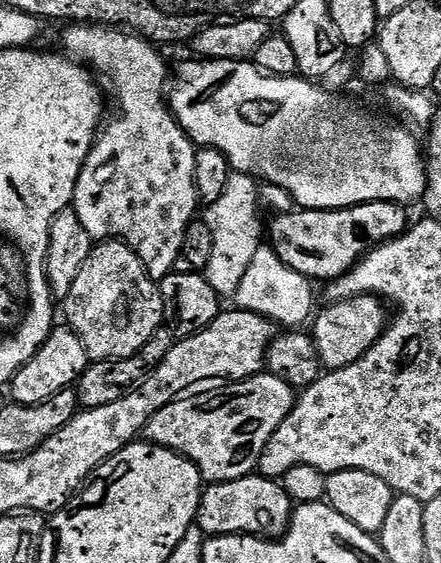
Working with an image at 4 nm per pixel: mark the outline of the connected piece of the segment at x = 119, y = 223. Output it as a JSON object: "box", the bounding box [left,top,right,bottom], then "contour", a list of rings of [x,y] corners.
{"box":[61,24,199,280],"contour":[[[69,24],[64,27],[64,30],[65,35],[61,38],[62,44],[66,46],[64,49],[74,59],[80,60],[85,64],[91,64],[94,71],[100,72],[102,70],[103,73],[110,74],[113,77],[113,86],[117,89],[117,98],[121,101],[121,115],[109,127],[106,125],[100,131],[99,137],[94,141],[93,151],[90,152],[85,161],[85,166],[81,170],[81,178],[77,182],[77,190],[73,193],[72,209],[82,220],[82,225],[93,239],[120,240],[129,243],[142,258],[151,260],[151,273],[154,279],[164,280],[176,267],[173,265],[176,264],[177,258],[179,262],[179,259],[182,257],[185,249],[185,234],[188,233],[189,227],[194,221],[195,215],[193,213],[197,210],[197,204],[199,205],[199,193],[197,191],[197,155],[199,150],[195,145],[194,139],[191,137],[190,131],[186,127],[185,131],[177,123],[176,116],[169,111],[169,106],[165,103],[165,89],[169,86],[169,66],[165,63],[164,56],[157,51],[160,49],[150,39],[142,36],[140,33],[130,32],[128,29],[110,24]]]}

